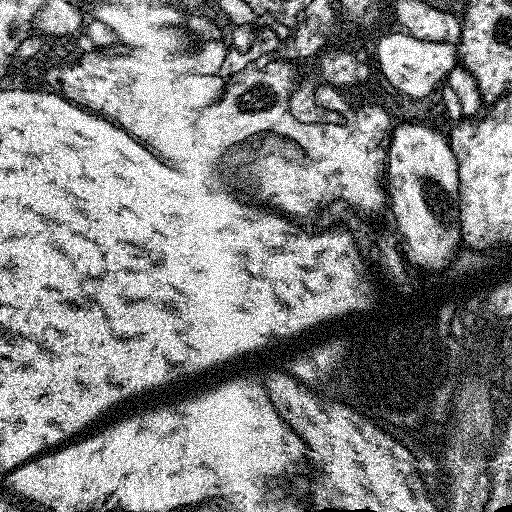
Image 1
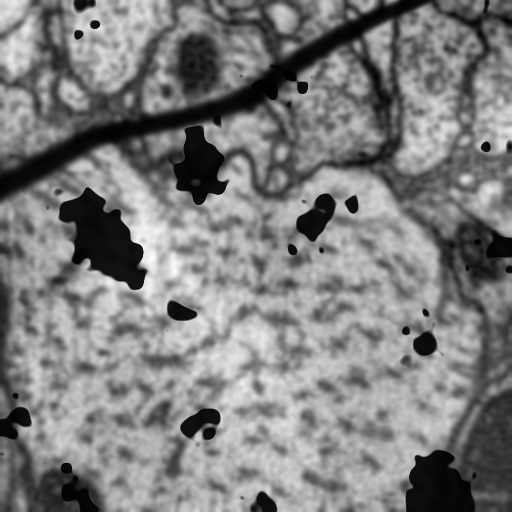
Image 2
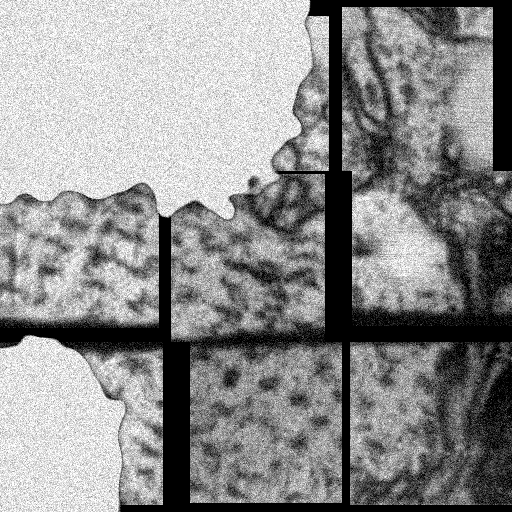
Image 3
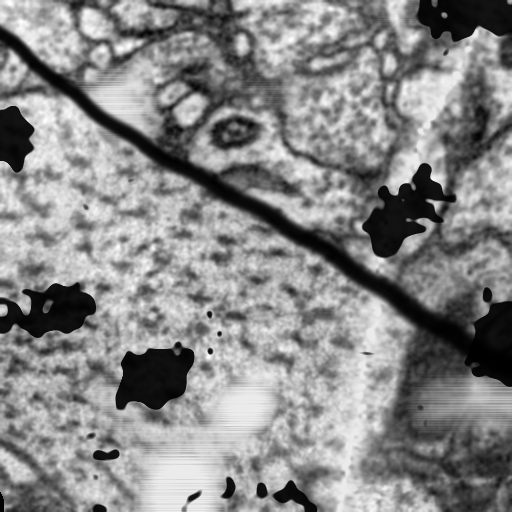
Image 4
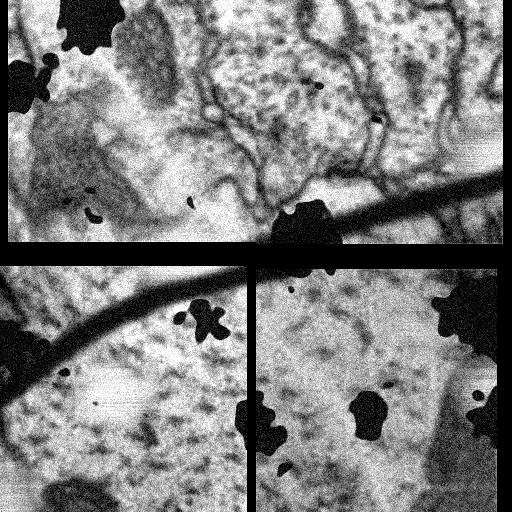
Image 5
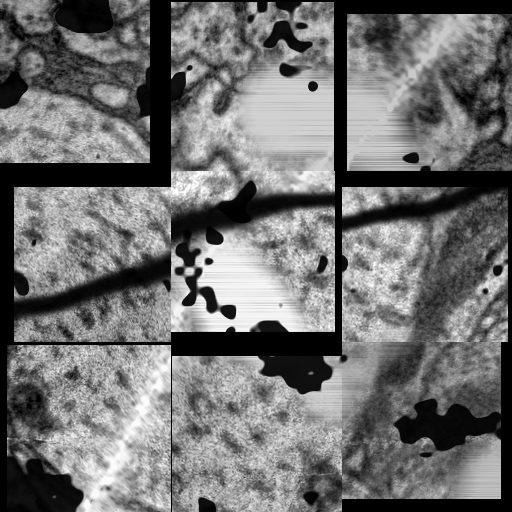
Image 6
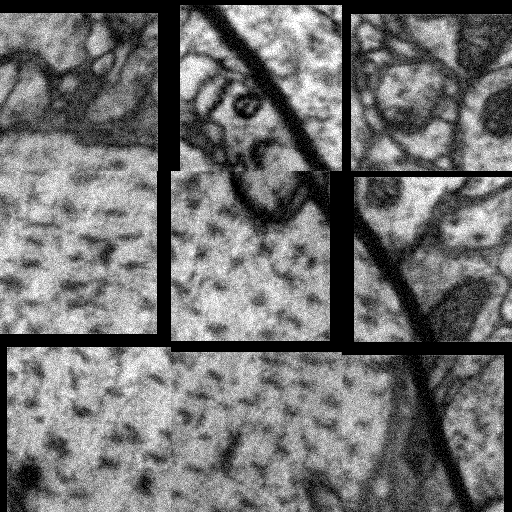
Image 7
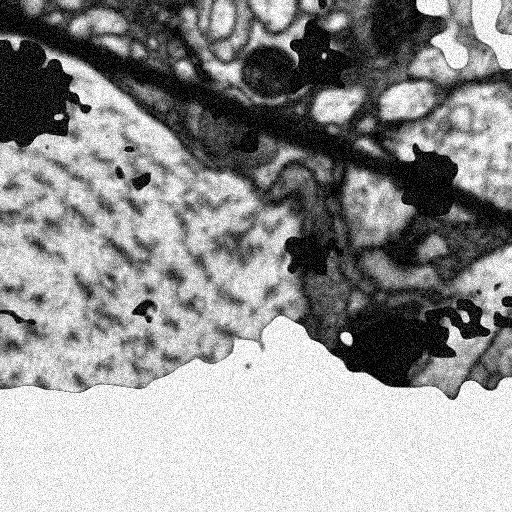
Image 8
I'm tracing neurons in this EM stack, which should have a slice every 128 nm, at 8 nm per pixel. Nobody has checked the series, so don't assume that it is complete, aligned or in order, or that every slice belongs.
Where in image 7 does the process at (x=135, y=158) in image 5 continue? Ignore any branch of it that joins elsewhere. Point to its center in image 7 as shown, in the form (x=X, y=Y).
(x=268, y=173)

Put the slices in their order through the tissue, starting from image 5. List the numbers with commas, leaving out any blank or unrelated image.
5, 2, 3, 6, 7, 4, 1, 8

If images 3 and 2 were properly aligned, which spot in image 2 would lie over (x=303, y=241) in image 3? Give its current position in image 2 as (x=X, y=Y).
(x=291, y=203)

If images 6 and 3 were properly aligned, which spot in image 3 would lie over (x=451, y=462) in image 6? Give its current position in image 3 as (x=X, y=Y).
(x=507, y=477)

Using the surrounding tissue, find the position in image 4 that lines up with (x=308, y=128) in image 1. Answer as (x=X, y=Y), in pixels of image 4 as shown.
(x=302, y=172)

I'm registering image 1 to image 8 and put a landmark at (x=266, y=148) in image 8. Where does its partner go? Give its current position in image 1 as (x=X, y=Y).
(x=307, y=188)

